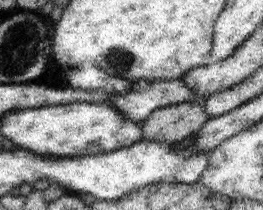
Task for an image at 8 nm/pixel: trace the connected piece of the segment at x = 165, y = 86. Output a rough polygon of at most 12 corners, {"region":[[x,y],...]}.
{"region":[[181,78],[104,101],[142,124],[155,109],[201,103]]}

